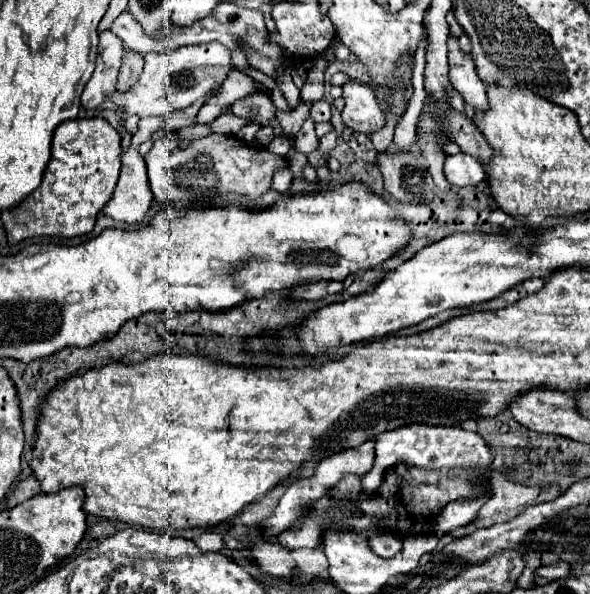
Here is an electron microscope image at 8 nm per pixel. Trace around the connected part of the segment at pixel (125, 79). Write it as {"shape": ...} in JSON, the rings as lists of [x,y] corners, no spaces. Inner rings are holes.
{"shape":[[[127,50],[125,56],[123,56],[123,66],[119,70],[117,90],[127,92],[129,88],[133,88],[133,84],[137,84],[139,76],[141,76],[141,72],[143,72],[143,56]]]}

